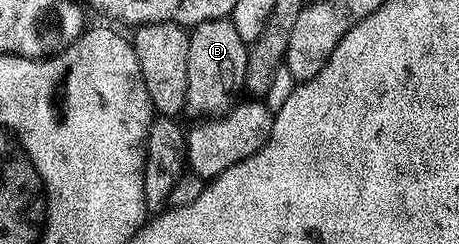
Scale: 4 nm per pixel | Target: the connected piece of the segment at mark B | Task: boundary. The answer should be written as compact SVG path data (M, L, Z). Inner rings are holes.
M229 19L222 21L206 21L200 25L194 26L189 33L189 87L187 88L187 107L185 110L186 116L195 118L191 119L214 119L228 113L230 109L234 109L237 102L240 100L239 93L244 92L243 84L245 83L245 67L247 66L247 50L248 42L241 39L241 35L237 35L237 27L233 27L233 23Z

